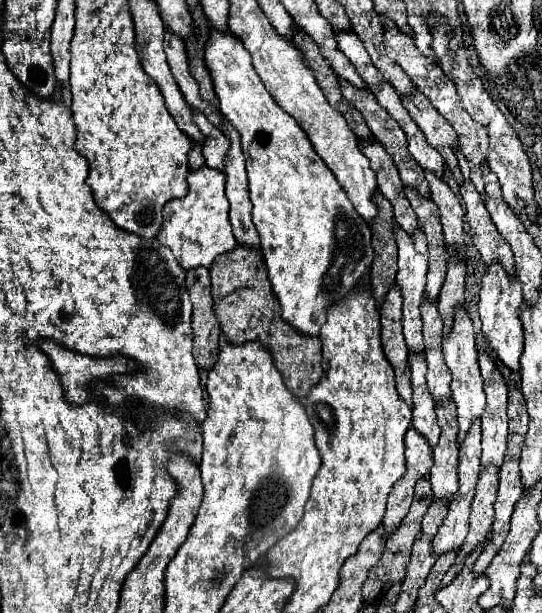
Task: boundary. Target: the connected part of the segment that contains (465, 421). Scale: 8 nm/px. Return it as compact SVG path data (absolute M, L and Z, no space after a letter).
M464 308L456 310L452 332L448 334L448 338L444 338L442 350L444 350L446 366L452 372L452 396L454 396L456 412L458 412L458 426L460 426L458 444L460 444L464 440L464 436L468 434L468 430L470 430L470 424L480 420L480 416L484 412L484 406L486 406L486 396L484 396L484 390L482 390L482 376L480 376L480 368L478 368L478 352L476 352L476 346L474 346L472 320L468 318Z

